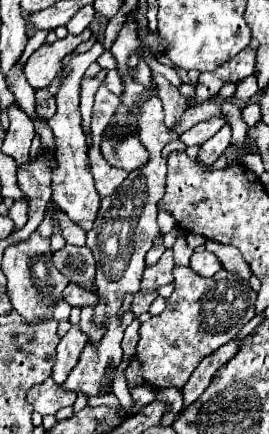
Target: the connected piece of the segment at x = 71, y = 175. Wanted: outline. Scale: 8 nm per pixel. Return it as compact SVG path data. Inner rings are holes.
M96 41L96 45L88 53L64 57L62 65L68 67L70 71L68 71L60 91L56 93L58 111L54 113L52 119L48 119L48 125L54 133L54 143L56 143L56 169L52 171L52 201L84 231L90 231L90 227L94 223L96 211L100 207L100 195L94 187L94 177L92 177L92 171L88 165L88 143L86 143L86 137L80 127L80 111L78 111L80 79L84 77L90 63L94 63L104 51L106 51L104 45L100 41Z

